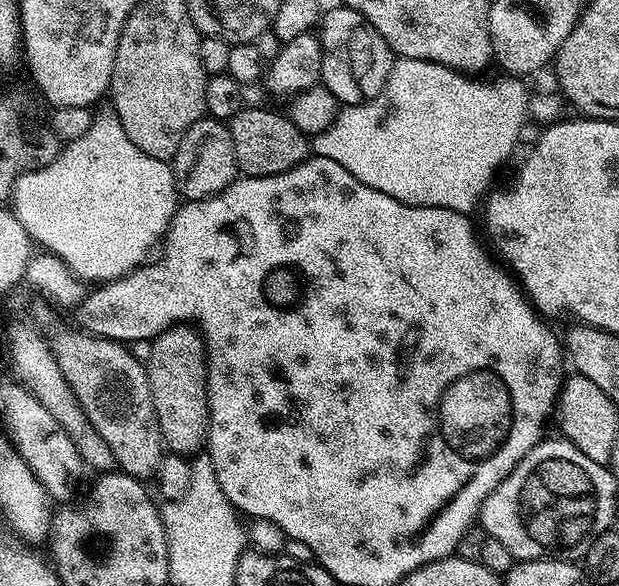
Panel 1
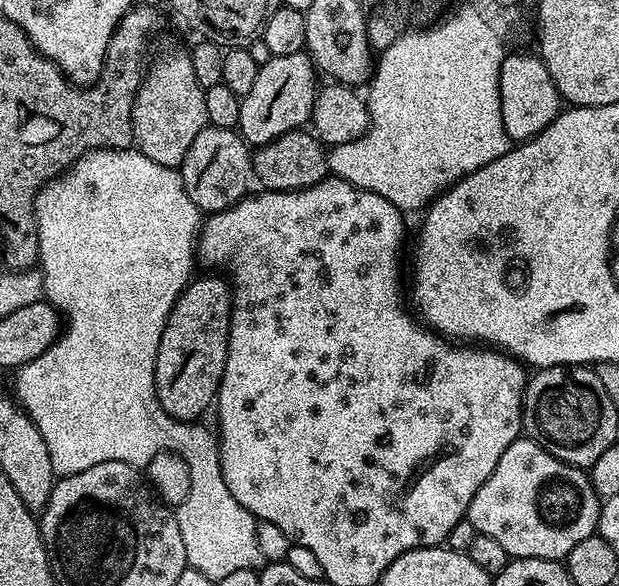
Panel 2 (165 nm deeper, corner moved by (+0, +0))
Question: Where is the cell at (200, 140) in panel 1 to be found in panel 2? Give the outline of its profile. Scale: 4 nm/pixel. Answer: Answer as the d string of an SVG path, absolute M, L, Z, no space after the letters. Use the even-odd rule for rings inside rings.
M203 128L190 150L186 150L186 158L178 171L186 194L190 194L190 202L194 202L201 213L221 212L249 195L248 180L250 184L253 179L250 145L236 128Z

